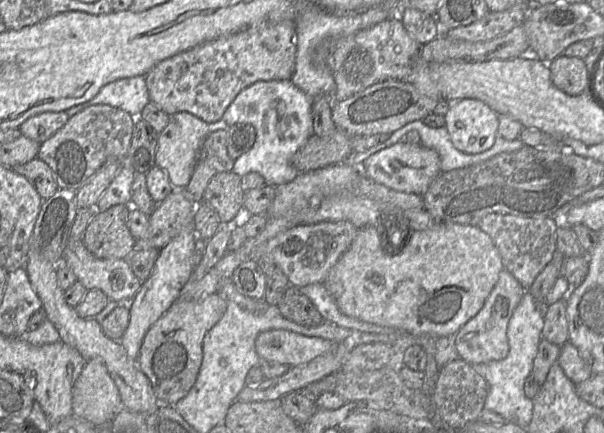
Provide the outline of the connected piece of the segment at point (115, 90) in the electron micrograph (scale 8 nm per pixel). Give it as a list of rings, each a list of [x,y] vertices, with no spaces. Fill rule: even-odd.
[[[145,76],[119,79],[104,86],[91,100],[65,112],[69,117],[92,105],[110,105],[138,117],[150,102]]]

